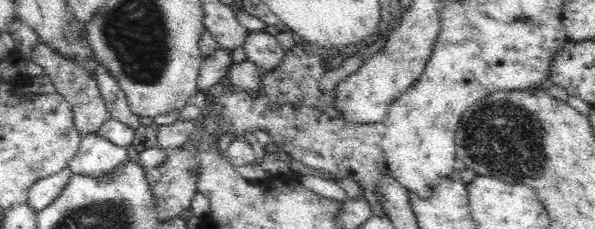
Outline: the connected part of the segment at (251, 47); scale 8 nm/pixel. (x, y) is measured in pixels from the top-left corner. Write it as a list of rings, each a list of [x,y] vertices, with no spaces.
[[[267,31],[250,32],[242,47],[246,61],[254,62],[261,73],[275,69],[284,59],[283,48]]]

